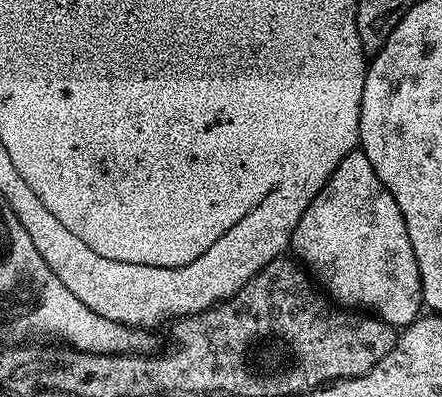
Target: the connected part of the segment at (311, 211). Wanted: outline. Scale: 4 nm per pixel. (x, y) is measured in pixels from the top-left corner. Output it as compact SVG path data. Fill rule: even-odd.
M361 151L350 153L345 155L345 159L341 159L333 175L323 184L323 190L297 218L295 229L291 232L290 248L295 249L294 256L318 278L321 285L323 280L322 288L336 302L347 307L364 305L367 308L364 310L374 311L392 327L406 327L420 316L423 288L419 282L419 268L415 262L407 224L401 215L401 207L397 207L397 199L393 199L381 179L377 179L373 163L369 163L369 159Z

